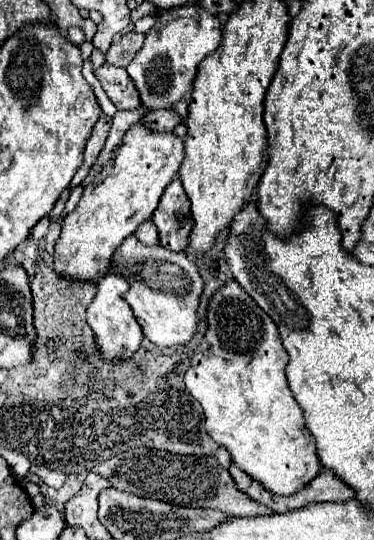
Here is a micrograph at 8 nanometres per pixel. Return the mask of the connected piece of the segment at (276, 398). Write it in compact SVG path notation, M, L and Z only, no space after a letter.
M234 280L216 290L216 294L210 298L206 322L208 330L192 354L192 362L184 374L184 384L204 408L208 436L218 446L226 448L232 456L232 462L242 472L258 480L268 492L286 496L302 490L322 466L316 454L314 438L304 426L304 414L286 382L284 366L288 362L288 354L280 342L276 324Z

